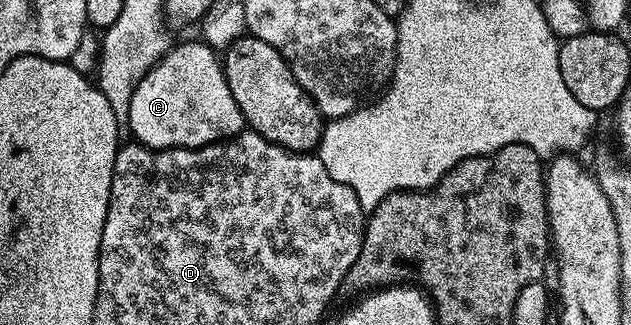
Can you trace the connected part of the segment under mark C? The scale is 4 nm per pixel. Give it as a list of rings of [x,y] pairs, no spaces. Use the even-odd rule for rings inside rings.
[[[202,40],[172,45],[155,63],[137,84],[133,100],[129,100],[125,122],[131,125],[131,134],[135,137],[132,139],[148,150],[198,150],[201,146],[233,138],[245,130],[243,113],[241,108],[237,108],[237,100],[233,100],[233,92],[229,92],[229,84],[223,75],[220,55]]]

